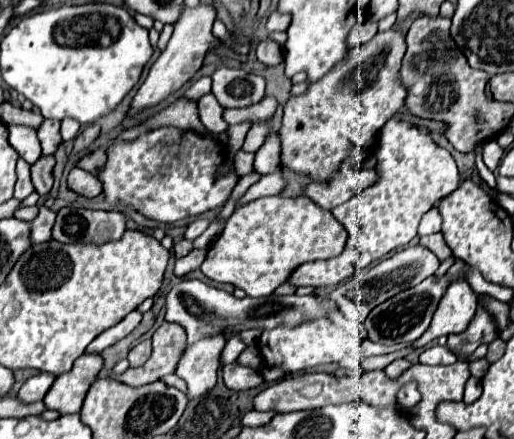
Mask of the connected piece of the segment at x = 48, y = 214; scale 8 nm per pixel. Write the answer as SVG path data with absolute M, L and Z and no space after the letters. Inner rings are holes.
M40 207L38 217L30 223L32 225L32 241L34 243L46 243L52 239L52 227L54 227L56 213L52 209Z

